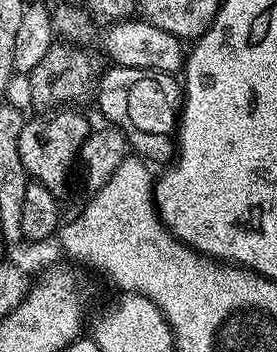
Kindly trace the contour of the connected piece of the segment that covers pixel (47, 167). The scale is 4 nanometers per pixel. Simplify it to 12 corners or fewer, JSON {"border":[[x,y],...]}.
{"border":[[79,109],[28,118],[21,161],[56,193],[92,124]]}

